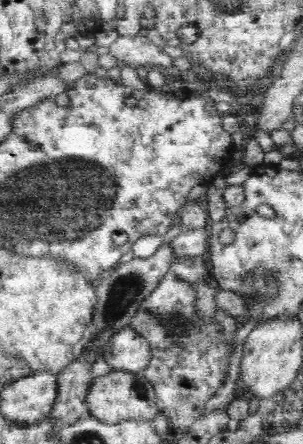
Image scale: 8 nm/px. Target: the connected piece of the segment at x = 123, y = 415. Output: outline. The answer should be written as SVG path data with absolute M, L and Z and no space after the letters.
M111 370L105 375L96 377L90 385L85 403L89 416L105 424L114 424L124 419L152 420L160 409L155 388L142 371L136 374L132 371Z

